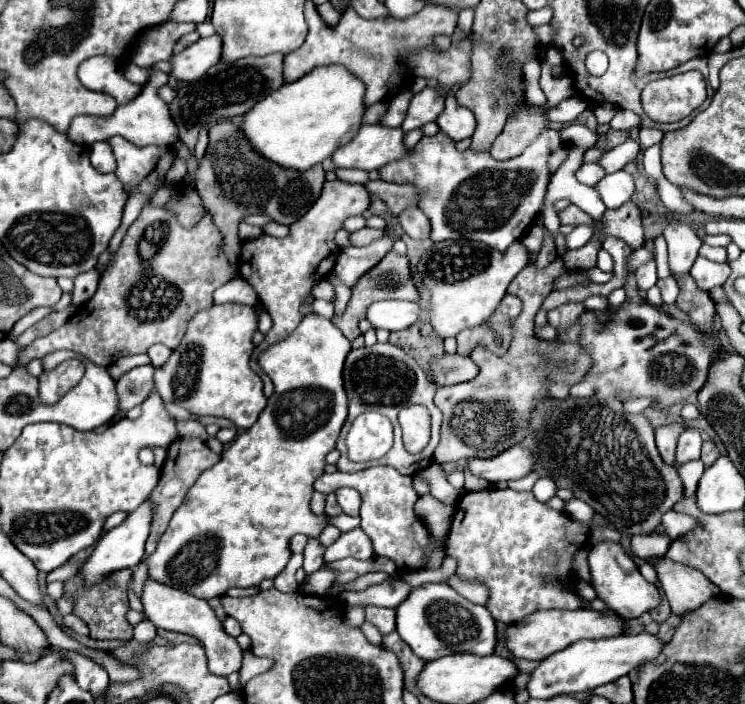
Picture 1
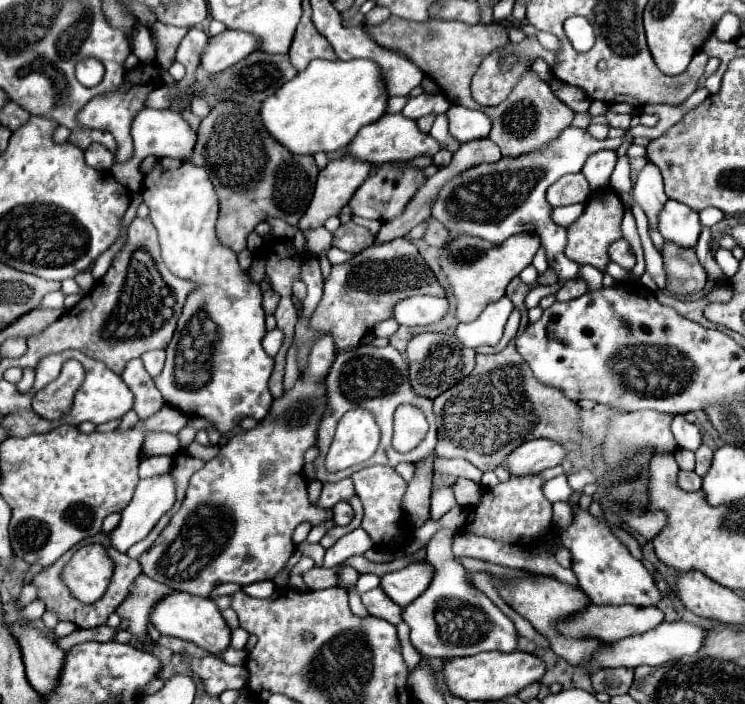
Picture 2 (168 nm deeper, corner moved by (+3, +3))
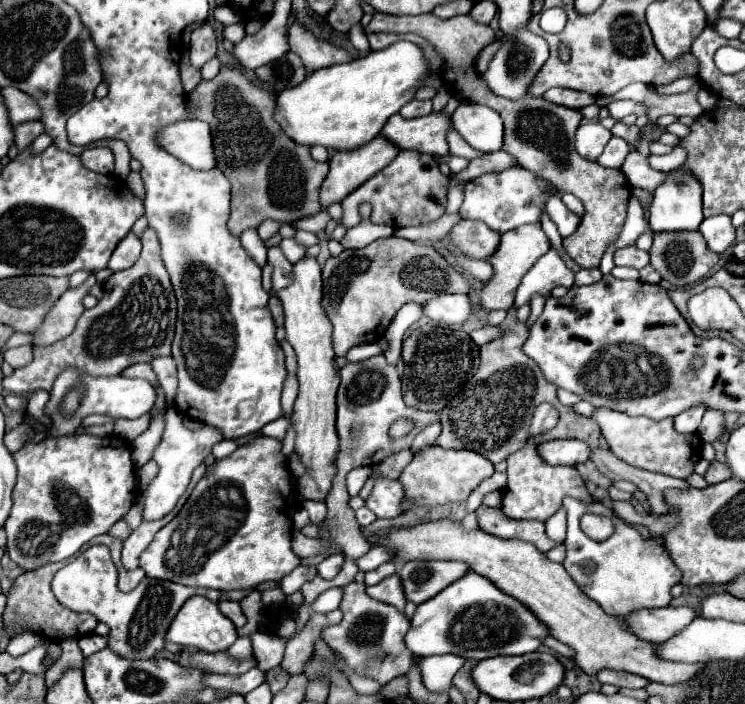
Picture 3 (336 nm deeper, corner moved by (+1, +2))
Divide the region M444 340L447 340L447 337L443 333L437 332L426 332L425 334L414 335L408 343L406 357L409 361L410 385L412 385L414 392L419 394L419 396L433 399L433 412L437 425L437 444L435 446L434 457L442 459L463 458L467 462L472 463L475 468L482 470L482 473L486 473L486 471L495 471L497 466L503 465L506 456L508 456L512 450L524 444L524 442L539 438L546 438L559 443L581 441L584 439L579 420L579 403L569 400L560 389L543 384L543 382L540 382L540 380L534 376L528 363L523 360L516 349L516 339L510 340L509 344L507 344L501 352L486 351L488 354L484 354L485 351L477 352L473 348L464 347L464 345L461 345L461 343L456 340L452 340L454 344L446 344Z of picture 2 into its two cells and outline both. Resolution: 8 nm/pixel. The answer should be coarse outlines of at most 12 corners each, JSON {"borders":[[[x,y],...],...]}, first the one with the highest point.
{"borders":[[[443,333],[408,343],[410,385],[441,396],[469,376],[478,353]],[[510,340],[433,398],[434,457],[495,471],[584,439],[579,403]]]}

